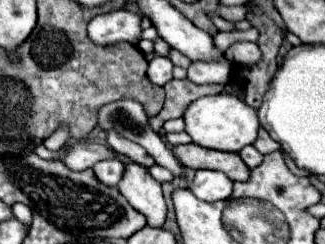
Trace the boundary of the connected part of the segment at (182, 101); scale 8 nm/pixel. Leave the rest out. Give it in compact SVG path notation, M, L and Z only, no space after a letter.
M169 80L165 88L165 104L163 104L163 110L155 116L155 118L149 118L149 124L151 128L155 128L155 132L161 130L163 122L165 120L171 120L171 118L181 118L183 110L187 108L189 102L201 98L201 96L207 96L207 94L219 94L221 92L221 84L207 84L207 86L197 86L193 84L191 80Z

